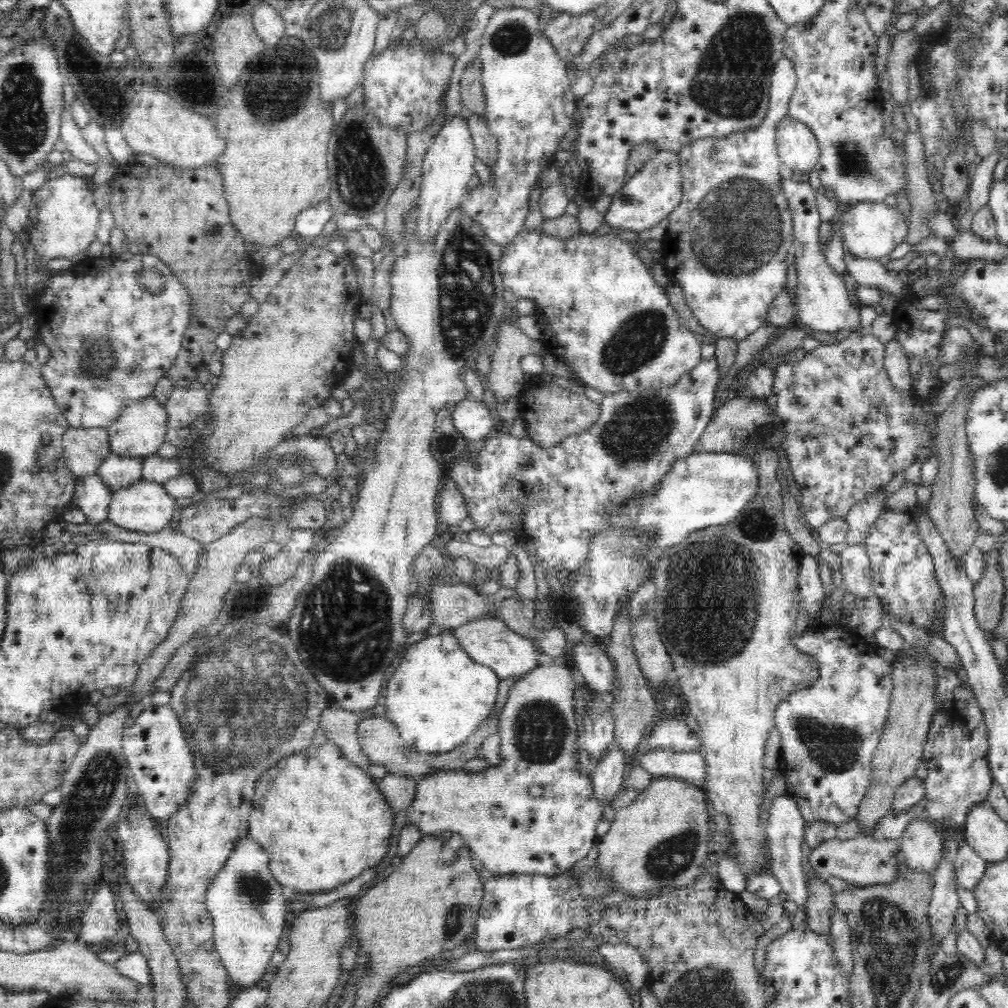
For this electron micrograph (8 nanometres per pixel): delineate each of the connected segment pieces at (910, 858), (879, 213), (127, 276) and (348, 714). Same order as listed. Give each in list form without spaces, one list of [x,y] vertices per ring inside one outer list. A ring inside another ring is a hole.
[[[916,818],[900,839],[901,852],[911,872],[934,874],[943,856],[943,841],[933,823]]]
[[[854,202],[842,214],[836,215],[835,223],[841,226],[843,234],[842,246],[848,253],[859,259],[879,259],[889,255],[896,246],[904,242],[908,234],[909,223],[902,217],[898,209],[883,202]]]
[[[151,254],[134,255],[129,260],[121,260],[114,256],[92,257],[84,262],[72,265],[67,269],[55,272],[49,270],[48,267],[44,267],[40,264],[42,271],[46,271],[46,278],[42,282],[41,294],[36,298],[36,307],[34,308],[35,316],[37,317],[37,329],[41,335],[41,340],[50,349],[50,358],[48,363],[44,366],[39,366],[42,376],[56,401],[63,412],[64,419],[68,423],[69,428],[74,429],[88,429],[88,428],[107,428],[110,424],[113,424],[122,411],[141,398],[148,398],[153,396],[154,388],[160,381],[160,378],[166,375],[166,372],[174,365],[176,358],[181,350],[182,339],[190,320],[192,320],[192,299],[188,295],[188,288],[184,287],[181,282],[175,277],[172,272],[159,258],[152,256]],[[144,268],[155,268],[158,272],[162,273],[165,278],[164,288],[162,292],[158,291],[158,294],[151,294],[150,291],[145,290],[140,283],[138,283],[138,272],[142,272]],[[140,368],[139,373],[134,373],[132,369]]]
[[[332,702],[328,703],[321,712],[319,726],[325,731],[327,740],[339,747],[341,753],[356,767],[369,772],[372,762],[362,752],[357,733],[358,721],[380,715],[379,707],[352,711],[338,707],[335,702]]]

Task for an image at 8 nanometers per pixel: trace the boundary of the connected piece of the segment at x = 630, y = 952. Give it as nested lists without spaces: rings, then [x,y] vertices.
[[[602,943],[596,954],[609,969],[621,967],[635,989],[640,990],[646,984],[649,966],[634,946]]]

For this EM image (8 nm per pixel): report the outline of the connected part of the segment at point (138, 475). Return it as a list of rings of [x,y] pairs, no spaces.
[[[110,454],[98,466],[96,474],[111,491],[117,491],[142,480],[143,457],[127,457]]]

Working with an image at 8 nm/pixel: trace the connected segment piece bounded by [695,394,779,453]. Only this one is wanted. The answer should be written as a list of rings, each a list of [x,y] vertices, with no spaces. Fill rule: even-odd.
[[[774,394],[754,401],[749,400],[746,396],[736,396],[724,402],[719,409],[715,410],[709,426],[696,444],[696,451],[737,452],[742,446],[749,443],[749,437],[754,435],[756,428],[778,422],[779,418],[774,409],[775,402]]]

